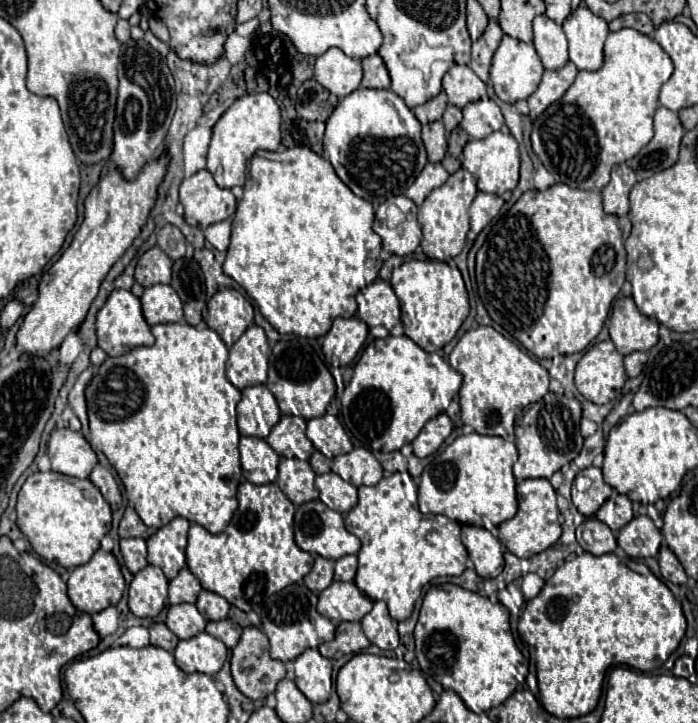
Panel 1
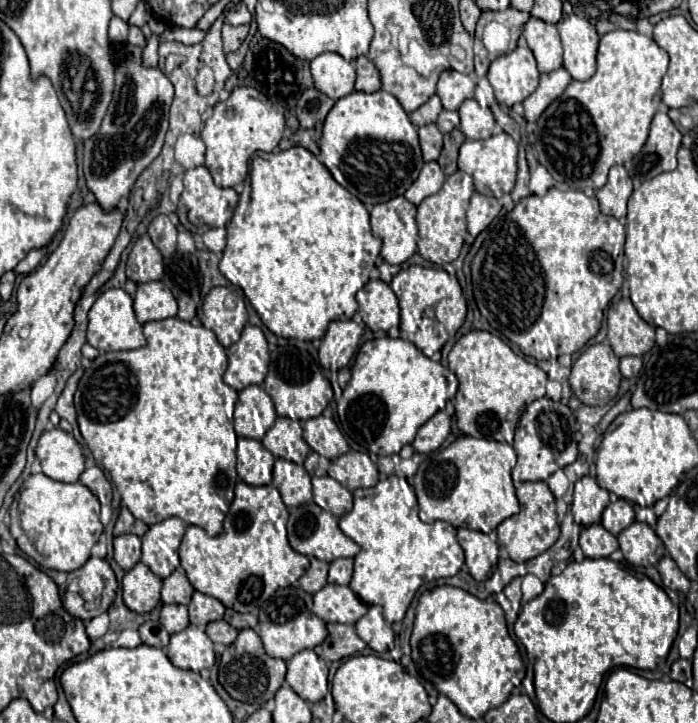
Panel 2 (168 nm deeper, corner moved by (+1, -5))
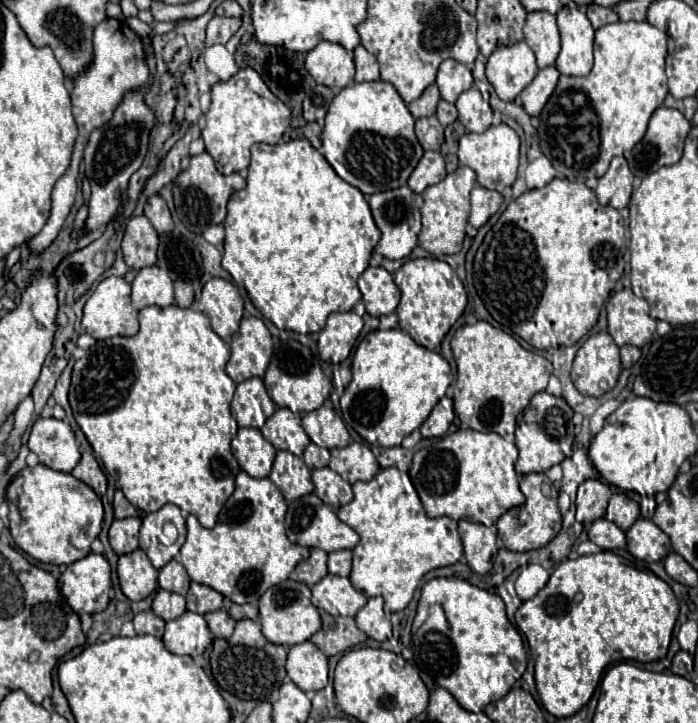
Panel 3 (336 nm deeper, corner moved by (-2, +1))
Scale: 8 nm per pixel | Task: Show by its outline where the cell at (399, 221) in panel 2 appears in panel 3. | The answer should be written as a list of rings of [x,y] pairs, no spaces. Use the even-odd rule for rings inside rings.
[[[407,186],[395,188],[391,192],[379,192],[369,198],[375,224],[381,230],[381,240],[375,246],[375,252],[379,252],[389,260],[401,260],[411,254],[411,250],[417,246],[417,236],[421,230],[419,204],[421,204],[421,198],[415,196],[415,192],[411,192]]]

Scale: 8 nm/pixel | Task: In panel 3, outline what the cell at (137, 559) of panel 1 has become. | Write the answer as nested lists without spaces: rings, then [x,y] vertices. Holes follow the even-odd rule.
[[[141,518],[113,520],[113,524],[109,528],[109,544],[111,544],[111,548],[119,556],[135,552],[139,548],[139,528],[141,528]]]

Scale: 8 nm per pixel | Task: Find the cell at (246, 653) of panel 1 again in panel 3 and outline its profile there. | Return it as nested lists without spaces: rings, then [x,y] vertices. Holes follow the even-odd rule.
[[[239,620],[235,632],[229,640],[217,640],[211,652],[211,672],[217,684],[235,694],[241,700],[269,700],[271,692],[281,686],[285,678],[287,648],[271,644],[261,634],[261,624],[257,620]]]

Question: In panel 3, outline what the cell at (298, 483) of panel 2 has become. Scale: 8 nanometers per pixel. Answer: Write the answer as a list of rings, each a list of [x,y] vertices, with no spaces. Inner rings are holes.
[[[287,450],[277,452],[269,478],[283,492],[285,500],[297,500],[315,490],[311,482],[311,470],[303,462],[303,458],[297,458]]]

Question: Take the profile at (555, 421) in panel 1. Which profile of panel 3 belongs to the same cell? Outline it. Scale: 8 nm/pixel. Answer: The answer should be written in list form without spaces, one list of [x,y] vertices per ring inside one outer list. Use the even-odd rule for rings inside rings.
[[[539,392],[531,398],[529,406],[523,410],[521,422],[515,430],[515,444],[519,448],[519,458],[515,462],[517,474],[529,472],[547,472],[551,466],[563,462],[573,452],[573,434],[571,434],[571,406],[557,396]]]

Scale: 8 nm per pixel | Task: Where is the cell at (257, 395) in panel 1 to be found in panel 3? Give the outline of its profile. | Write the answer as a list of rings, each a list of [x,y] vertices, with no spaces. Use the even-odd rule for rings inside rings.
[[[249,378],[237,384],[235,398],[231,402],[231,414],[235,416],[239,428],[263,428],[275,410],[277,406],[269,398],[261,378]]]

